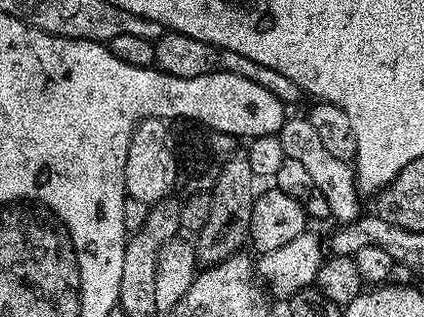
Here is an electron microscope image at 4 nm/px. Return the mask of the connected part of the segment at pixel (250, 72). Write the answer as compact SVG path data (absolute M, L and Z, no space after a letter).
M163 31L157 39L154 49L156 50L154 62L158 71L167 72L176 78L196 78L197 76L207 76L213 72L231 72L264 86L264 90L272 90L272 94L276 94L276 98L280 98L282 103L287 106L293 106L298 99L303 99L304 96L296 86L296 82L284 78L284 74L280 74L280 70L271 70L269 66L260 66L256 62L252 62L252 58L244 58L244 54L236 54L236 50L217 48L208 42L188 38L179 32Z

